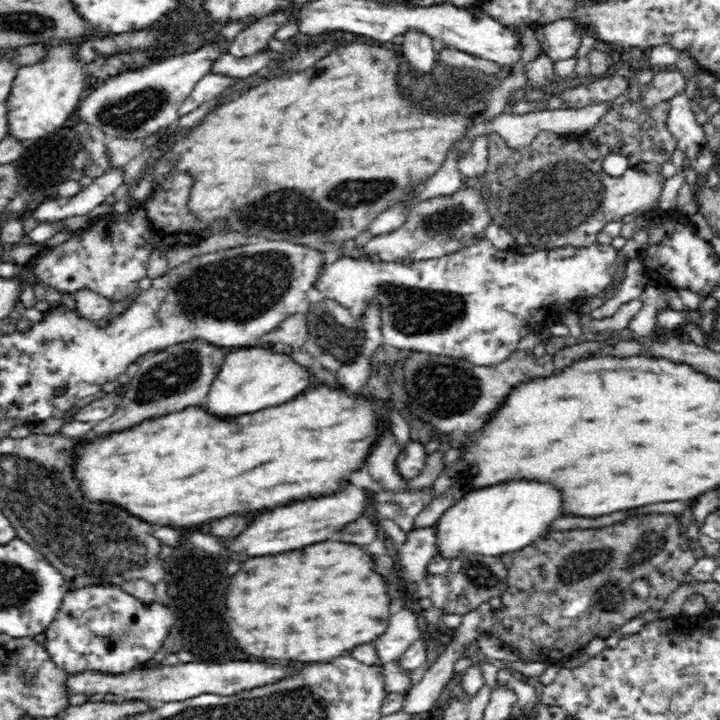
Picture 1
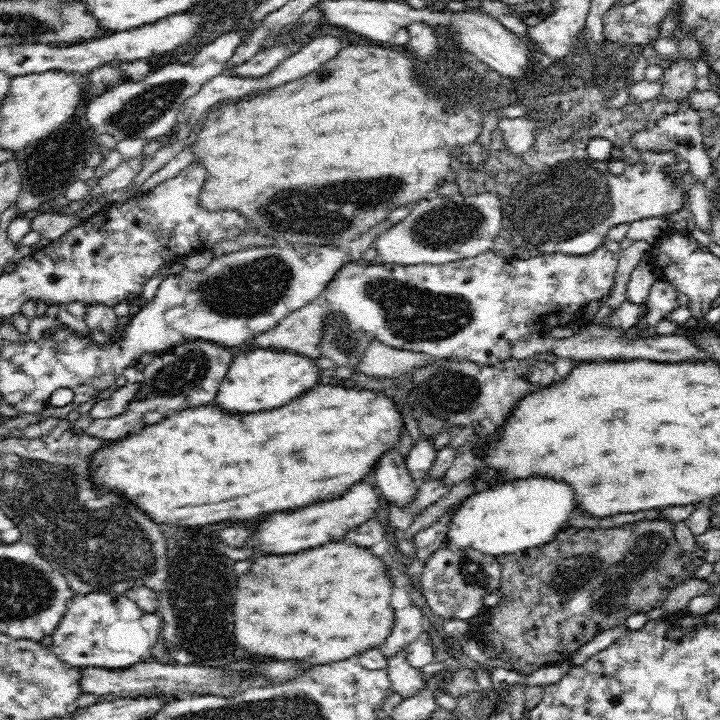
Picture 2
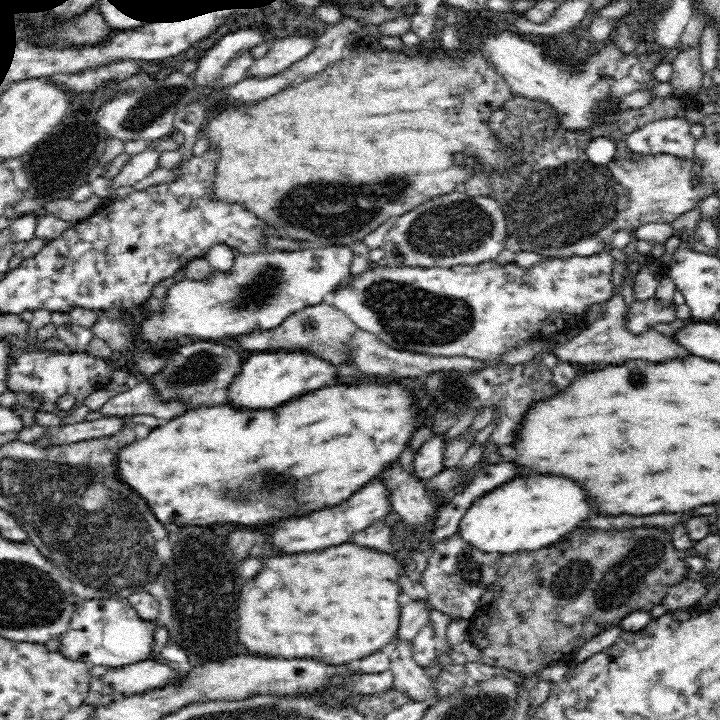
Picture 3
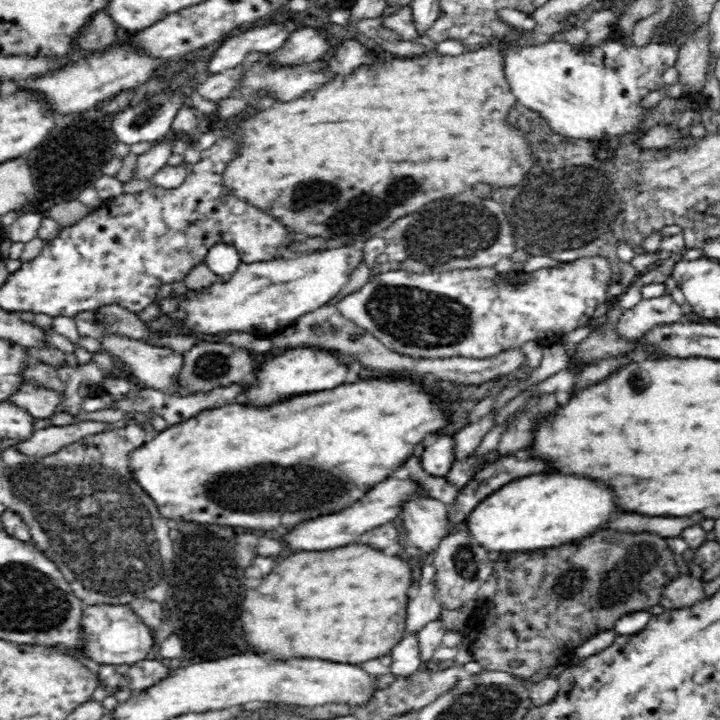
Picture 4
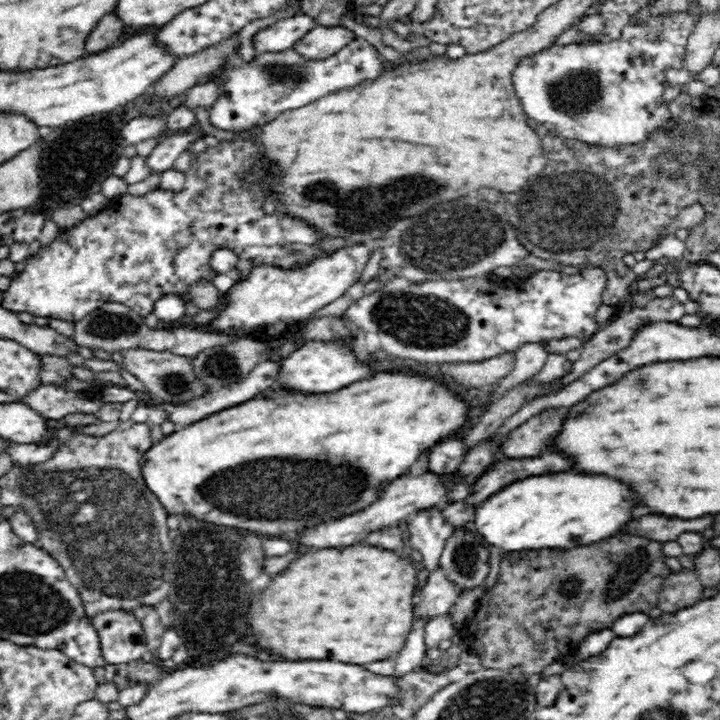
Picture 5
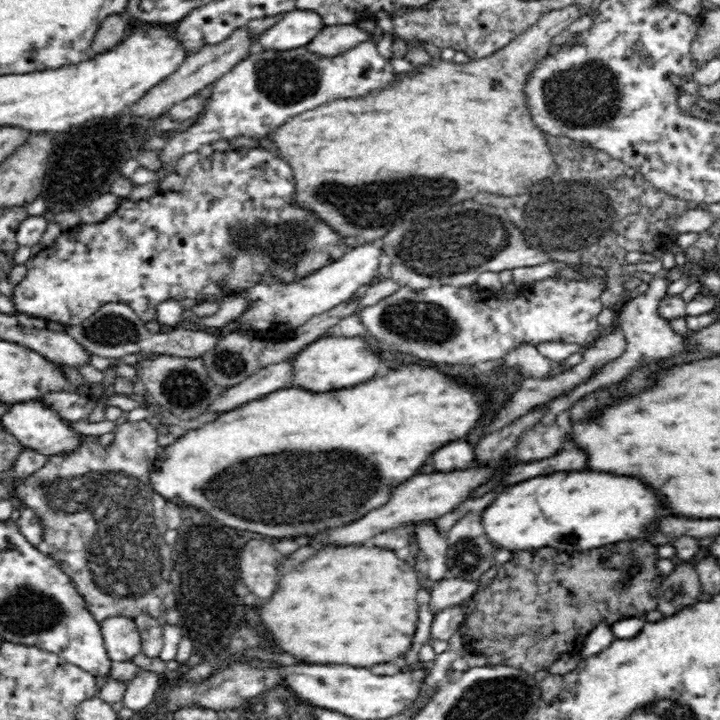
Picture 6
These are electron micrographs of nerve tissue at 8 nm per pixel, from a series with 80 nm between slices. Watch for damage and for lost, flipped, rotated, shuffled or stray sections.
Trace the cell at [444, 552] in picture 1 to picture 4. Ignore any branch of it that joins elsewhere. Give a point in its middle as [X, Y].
[533, 513]

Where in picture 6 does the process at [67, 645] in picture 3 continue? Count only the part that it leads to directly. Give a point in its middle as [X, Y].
[122, 637]

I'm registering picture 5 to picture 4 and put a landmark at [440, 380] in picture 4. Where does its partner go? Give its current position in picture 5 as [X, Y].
[440, 380]

